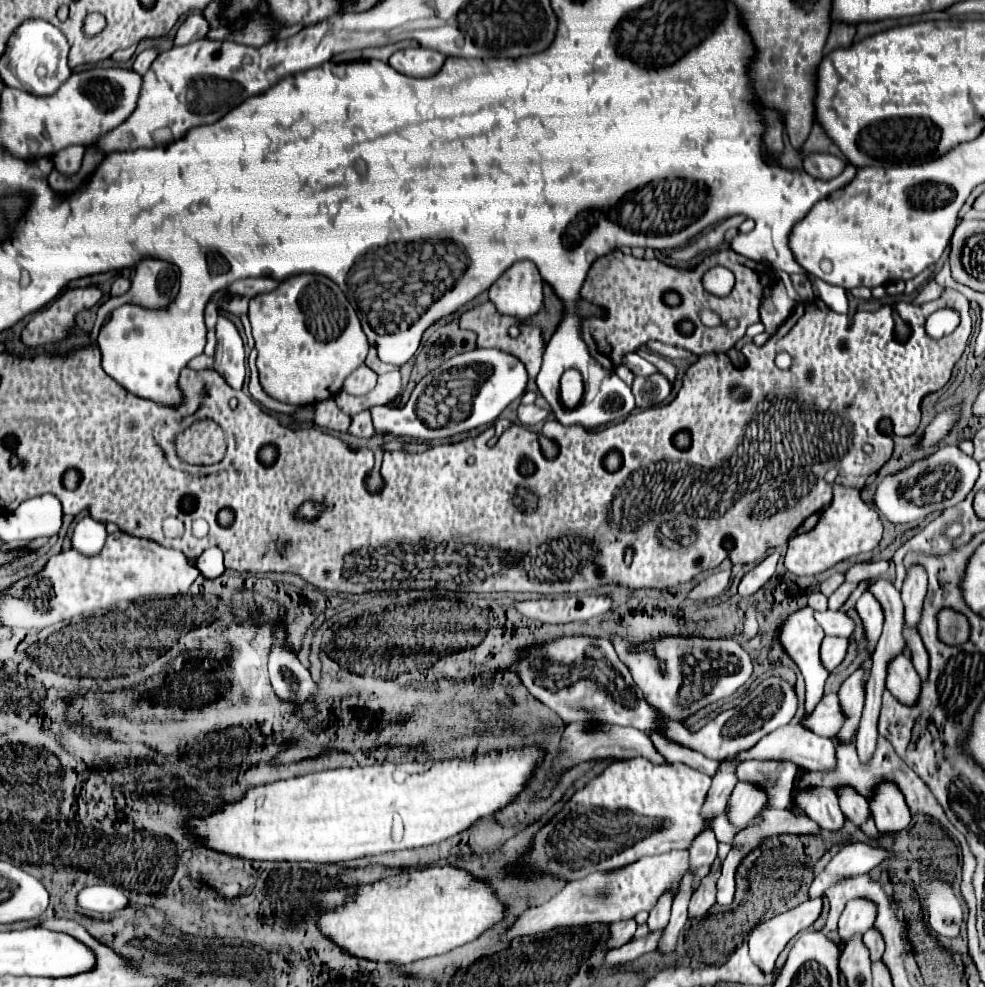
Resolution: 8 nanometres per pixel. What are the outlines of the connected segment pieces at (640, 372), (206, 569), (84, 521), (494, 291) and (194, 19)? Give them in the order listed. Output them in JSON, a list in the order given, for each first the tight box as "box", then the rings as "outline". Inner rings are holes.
[{"box":[623,352,659,376],"outline":[[[631,352],[631,354],[627,354],[625,358],[623,358],[623,364],[635,374],[635,376],[649,376],[649,374],[659,374],[659,370],[651,364],[651,362],[647,362],[645,358],[641,358],[639,354],[635,354],[635,352]]]},{"box":[197,548,225,578],"outline":[[[209,548],[205,550],[199,560],[197,560],[197,568],[199,572],[205,576],[205,578],[217,578],[225,572],[225,566],[223,566],[223,554],[219,548]]]},{"box":[73,516,107,556],"outline":[[[87,516],[81,518],[73,530],[73,548],[77,548],[81,554],[93,556],[103,548],[105,538],[107,538],[105,524]]]},{"box":[489,260,543,320],"outline":[[[529,260],[515,262],[489,288],[489,300],[501,314],[527,320],[543,306],[543,278]]]},{"box":[173,14,209,46],"outline":[[[191,14],[177,30],[173,46],[185,46],[189,42],[195,42],[197,38],[203,38],[209,30],[209,20],[203,14]]]}]

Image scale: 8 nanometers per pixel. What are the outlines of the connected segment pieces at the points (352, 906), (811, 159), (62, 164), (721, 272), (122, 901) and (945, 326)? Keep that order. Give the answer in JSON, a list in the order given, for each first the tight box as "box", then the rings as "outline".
[{"box":[319,866,507,964],"outline":[[[431,866],[431,868],[411,870],[411,872],[377,880],[373,884],[359,886],[357,894],[345,900],[343,908],[323,914],[319,920],[319,926],[323,934],[327,934],[331,940],[335,940],[339,946],[343,946],[347,952],[359,958],[369,958],[377,962],[411,964],[411,962],[439,956],[459,946],[465,946],[477,940],[485,930],[503,922],[505,918],[507,918],[507,908],[501,902],[499,894],[493,890],[491,882],[487,882],[481,876],[475,876],[473,872],[465,868]]]},{"box":[803,152,845,180],"outline":[[[813,152],[807,154],[803,160],[803,168],[819,180],[831,180],[835,176],[839,176],[845,168],[845,162],[833,154],[825,154],[825,152]]]},{"box":[53,146,85,176],"outline":[[[69,146],[69,148],[61,150],[61,152],[57,152],[53,156],[55,170],[63,172],[63,176],[75,176],[79,172],[79,168],[81,168],[83,154],[85,154],[85,148],[81,148],[81,146]]]},{"box":[703,266,735,296],"outline":[[[713,266],[703,276],[703,286],[715,296],[727,296],[735,284],[735,277],[725,266]]]},{"box":[79,884,129,912],"outline":[[[99,884],[89,886],[79,892],[79,904],[81,908],[95,910],[95,912],[115,912],[129,904],[125,890],[113,884]]]},{"box":[925,306,959,338],"outline":[[[945,306],[937,312],[933,312],[927,322],[925,322],[925,332],[931,336],[931,338],[943,338],[947,334],[951,334],[957,326],[959,326],[959,314],[957,310],[953,310],[951,306]]]}]

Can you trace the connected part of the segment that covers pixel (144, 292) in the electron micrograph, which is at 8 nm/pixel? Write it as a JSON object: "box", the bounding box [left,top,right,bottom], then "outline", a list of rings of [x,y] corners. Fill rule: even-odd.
{"box":[119,258,179,308],"outline":[[[143,258],[135,268],[131,290],[123,294],[119,302],[121,304],[131,302],[131,304],[139,304],[145,308],[161,308],[161,306],[167,306],[175,298],[177,290],[179,290],[179,268],[177,266],[165,260],[157,260],[157,258]]]}

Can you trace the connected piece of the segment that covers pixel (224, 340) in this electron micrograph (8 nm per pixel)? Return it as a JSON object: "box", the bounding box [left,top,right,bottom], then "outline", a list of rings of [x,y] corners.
{"box":[215,316,245,390],"outline":[[[219,316],[217,320],[217,350],[215,350],[215,370],[227,380],[235,390],[241,390],[245,380],[245,350],[243,340],[235,324]]]}

